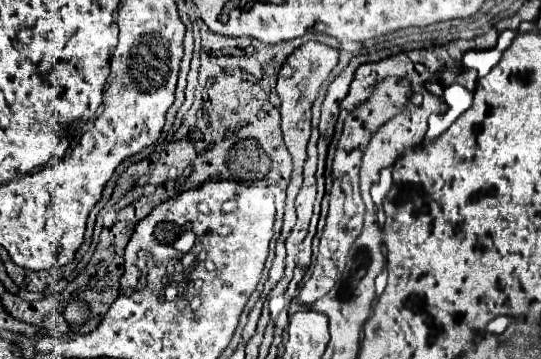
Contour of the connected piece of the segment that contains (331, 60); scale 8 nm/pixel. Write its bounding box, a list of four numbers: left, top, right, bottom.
[276,42,338,242]

